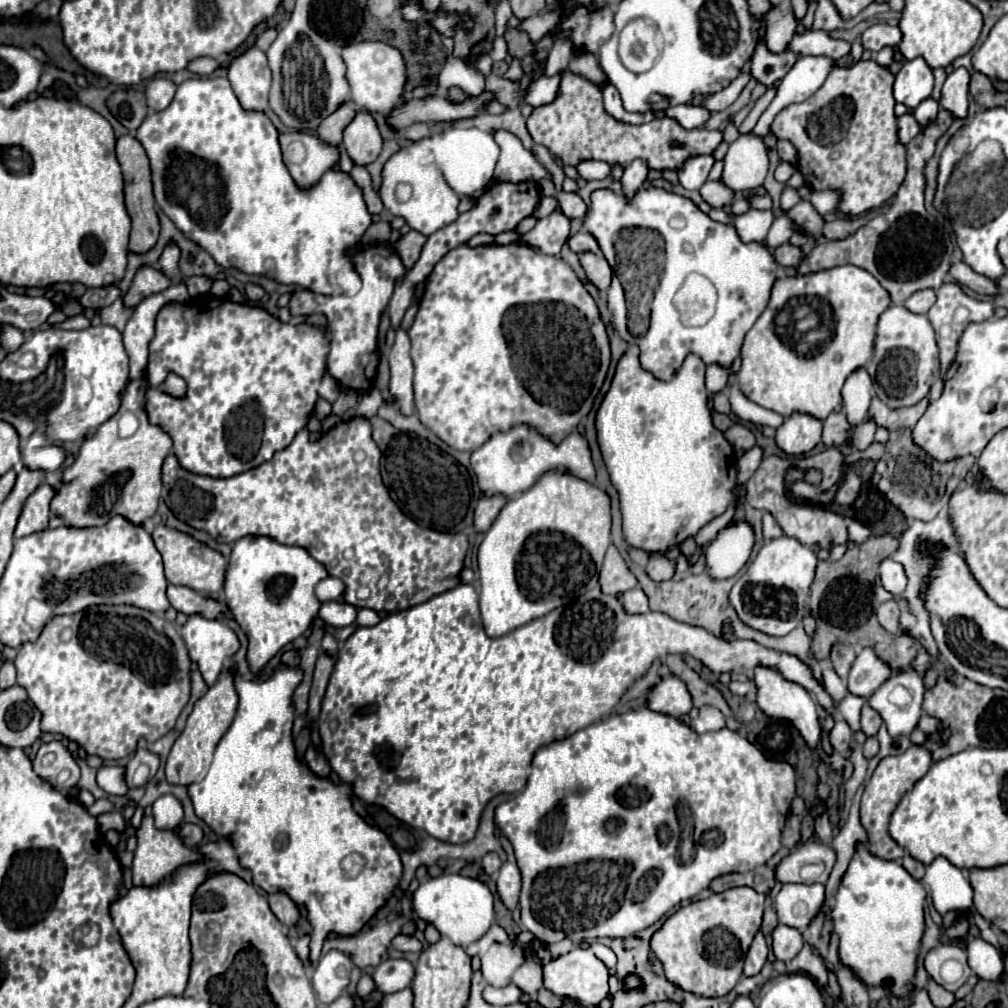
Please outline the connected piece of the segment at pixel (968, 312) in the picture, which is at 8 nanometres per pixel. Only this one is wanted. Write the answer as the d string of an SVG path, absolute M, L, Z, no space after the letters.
M954 281L944 283L938 291L936 291L936 303L932 305L932 309L926 313L934 331L936 331L936 343L940 349L940 369L942 373L946 373L946 369L950 367L950 363L956 357L958 351L958 339L962 335L962 331L966 329L966 325L974 323L974 321L986 321L990 317L994 317L994 305L990 301L978 301L974 297L968 297L962 287Z

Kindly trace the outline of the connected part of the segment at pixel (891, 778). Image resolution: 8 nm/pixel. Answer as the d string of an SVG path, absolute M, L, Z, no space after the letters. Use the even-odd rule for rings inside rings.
M910 745L906 753L902 755L890 755L884 757L880 761L880 765L876 767L876 771L872 773L872 779L868 781L864 795L862 795L862 807L860 807L860 815L862 815L862 825L868 831L868 841L870 841L870 853L880 857L880 859L892 859L898 861L904 855L904 849L890 837L888 833L888 821L892 811L896 809L898 801L902 799L902 795L906 791L910 791L914 787L914 783L918 779L922 779L926 775L926 771L932 765L932 757L930 757L930 749L924 745Z

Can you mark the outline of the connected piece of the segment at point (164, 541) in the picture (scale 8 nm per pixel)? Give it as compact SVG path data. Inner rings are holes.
M164 525L154 527L152 539L164 561L164 575L172 585L184 585L184 587L190 587L190 589L202 591L202 593L220 593L222 591L226 559L218 551L206 547L204 543L198 543L194 537L190 537L186 533L180 533L180 531L176 531L172 527L164 527Z

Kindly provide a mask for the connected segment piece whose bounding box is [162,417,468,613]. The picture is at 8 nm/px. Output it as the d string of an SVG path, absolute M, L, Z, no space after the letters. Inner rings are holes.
M354 417L334 425L318 441L308 439L308 429L302 429L294 441L278 451L270 461L262 463L256 469L234 475L230 479L214 479L194 475L178 465L174 455L168 455L162 467L166 501L166 483L168 507L184 523L194 529L206 531L220 543L234 543L246 535L266 535L284 545L304 547L316 561L320 561L332 577L344 581L342 599L356 607L368 607L374 611L400 611L420 605L434 595L440 595L448 589L460 585L460 571L464 569L464 557L468 551L468 539L462 533L438 533L434 529L424 529L406 517L400 507L392 501L388 489L380 477L380 449L370 437L368 419ZM336 559L338 565L330 565ZM366 585L370 589L368 599L358 599L358 587Z

